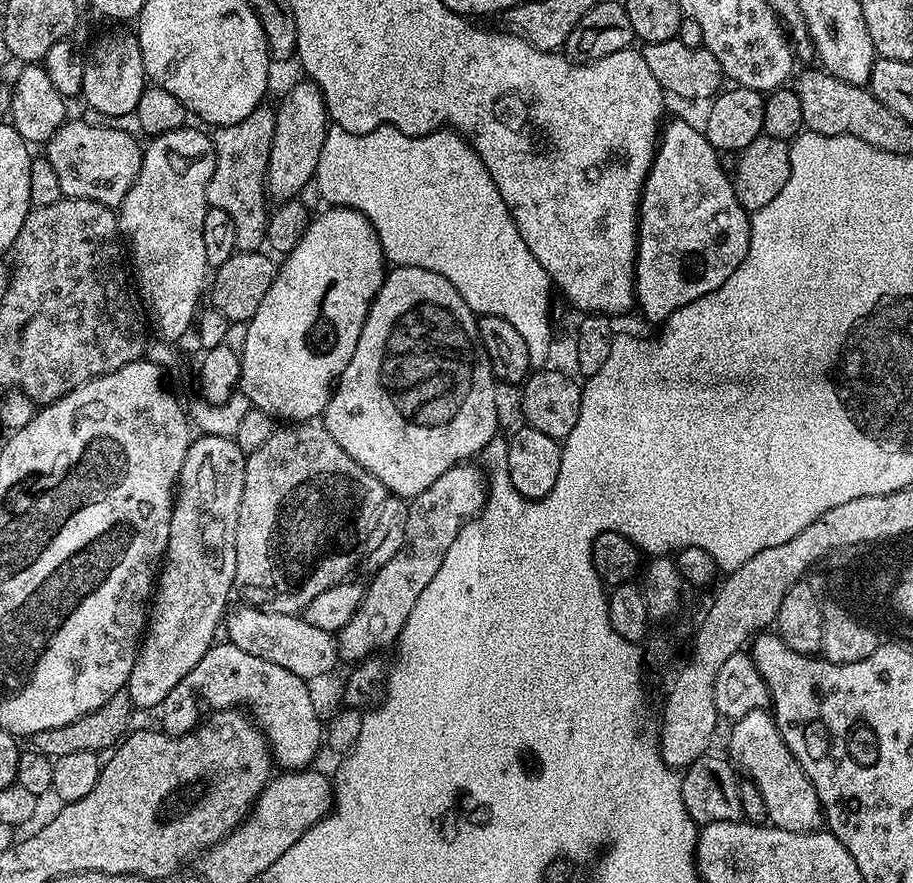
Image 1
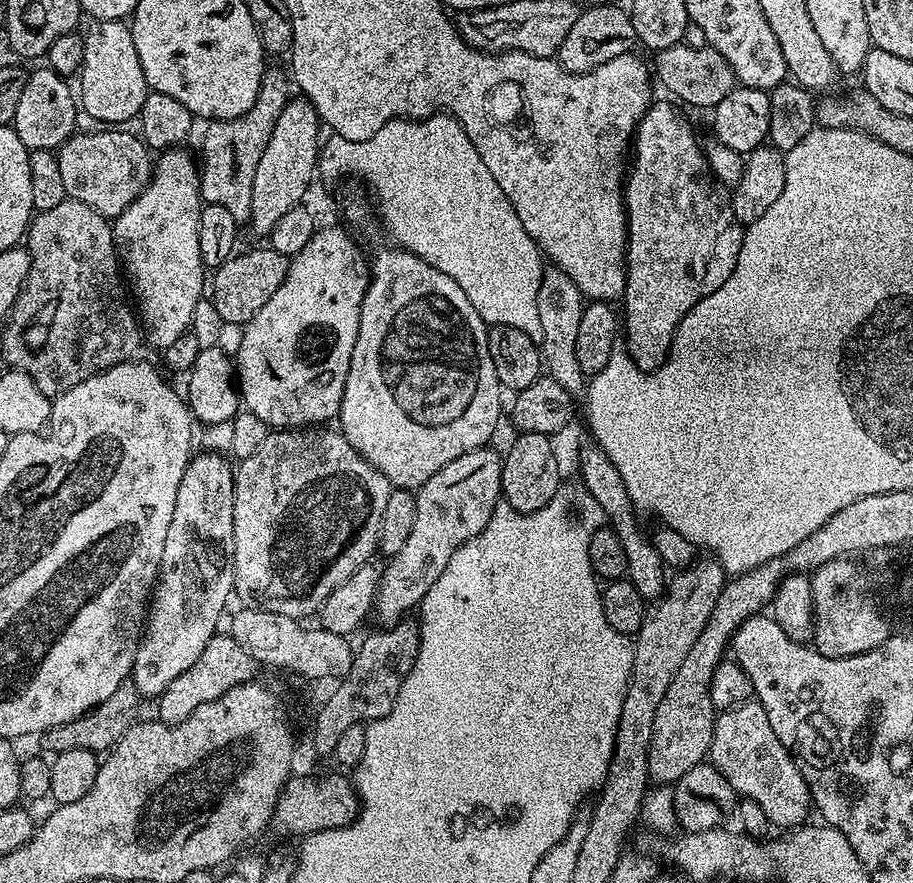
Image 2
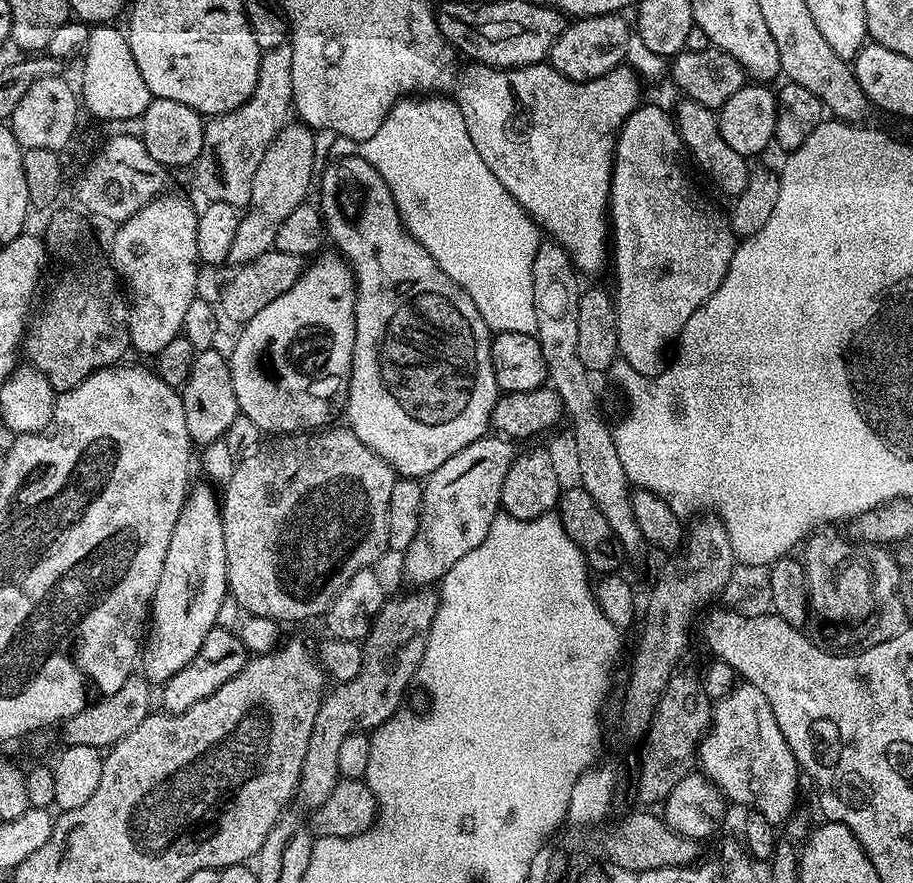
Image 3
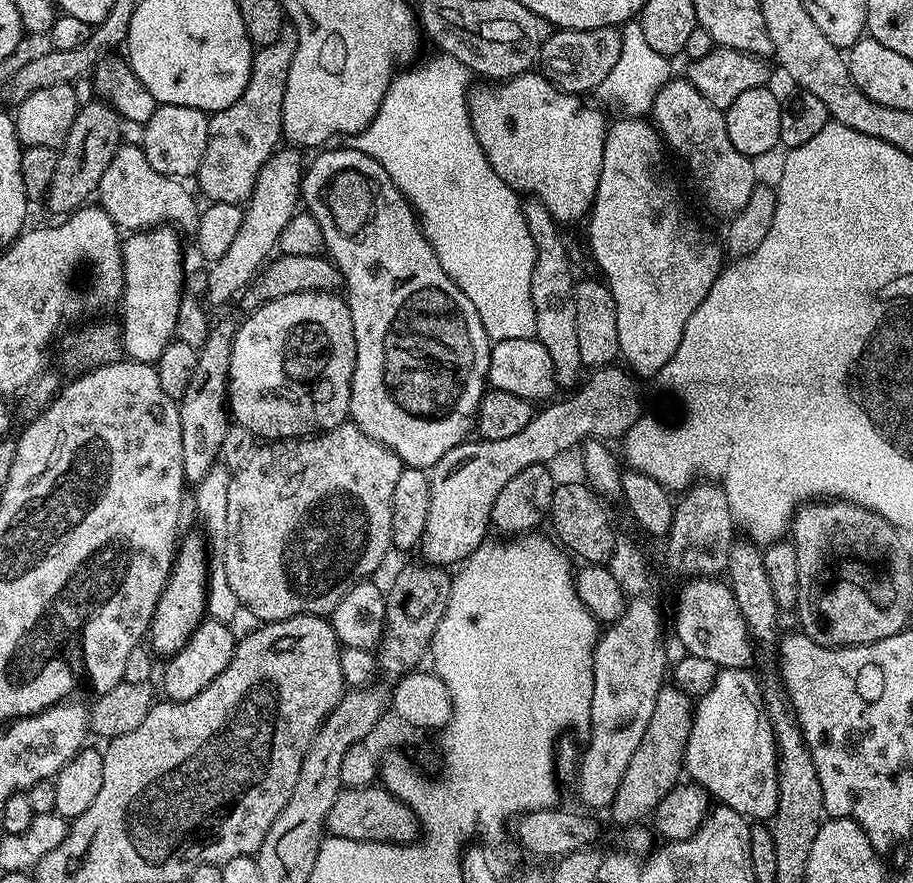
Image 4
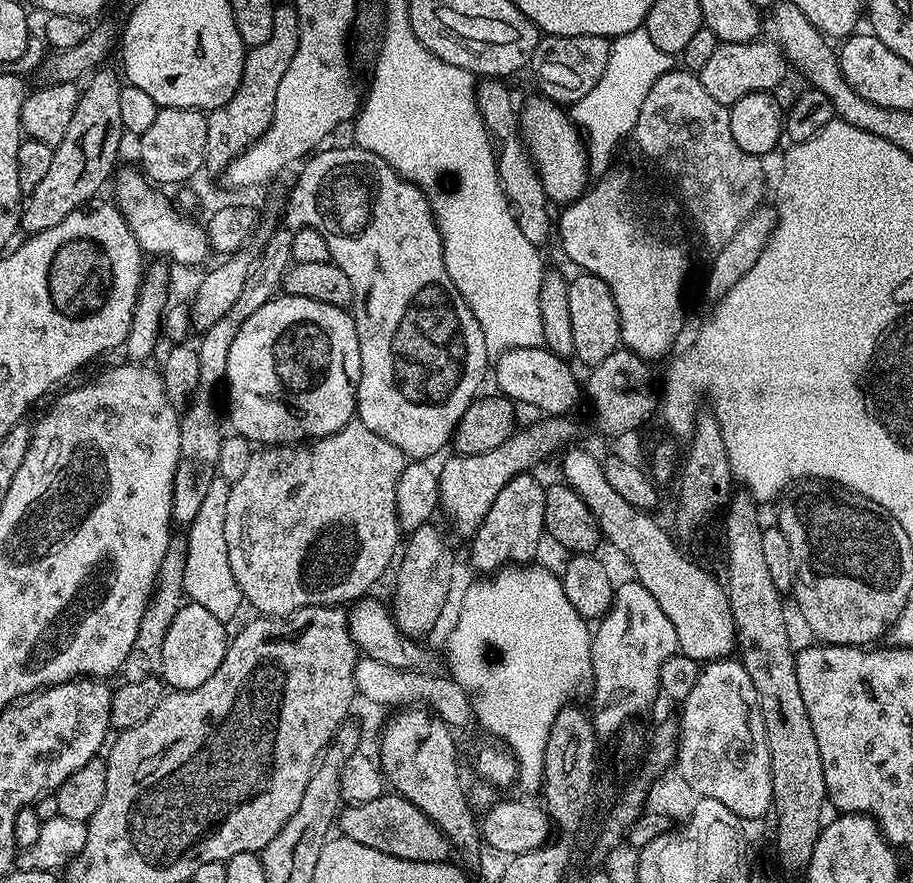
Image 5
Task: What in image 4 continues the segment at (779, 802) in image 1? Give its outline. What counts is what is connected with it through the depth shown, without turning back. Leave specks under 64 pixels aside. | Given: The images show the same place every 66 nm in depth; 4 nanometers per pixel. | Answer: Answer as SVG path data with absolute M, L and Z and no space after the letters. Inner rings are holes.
M721 668L714 686L695 701L684 772L713 801L752 822L768 822L778 806L776 739L764 709L761 681L742 668Z

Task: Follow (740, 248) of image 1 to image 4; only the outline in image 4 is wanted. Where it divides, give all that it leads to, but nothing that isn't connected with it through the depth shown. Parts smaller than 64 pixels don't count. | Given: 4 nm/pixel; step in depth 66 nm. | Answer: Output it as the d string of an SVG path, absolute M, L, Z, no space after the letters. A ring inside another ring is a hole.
M622 118L620 122L613 121L609 127L606 138L604 139L604 149L602 150L602 170L600 171L600 178L598 180L598 190L596 191L596 197L592 203L592 210L586 217L586 225L588 224L588 244L592 247L592 256L596 259L596 264L600 267L599 275L602 277L605 284L607 284L610 294L614 298L614 306L616 307L616 313L618 314L618 346L620 347L620 356L622 357L623 363L627 365L629 369L637 377L645 378L644 376L652 376L652 378L659 377L661 368L666 366L666 362L670 362L670 358L674 358L674 350L678 350L678 342L682 342L682 334L686 330L686 322L690 322L690 314L694 314L694 310L698 310L698 306L702 306L702 302L706 298L706 294L710 294L710 286L714 286L714 282L720 277L722 271L722 263L720 264L720 252L722 256L722 248L716 240L695 220L694 217L688 213L688 208L684 205L684 196L680 193L680 188L675 184L674 181L668 177L668 172L664 169L664 152L666 153L666 145L660 138L659 132L656 131L655 124L652 123L651 119L648 118Z

